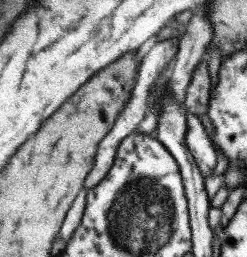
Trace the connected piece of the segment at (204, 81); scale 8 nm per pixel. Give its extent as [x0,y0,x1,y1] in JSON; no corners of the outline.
[183,61,210,116]

